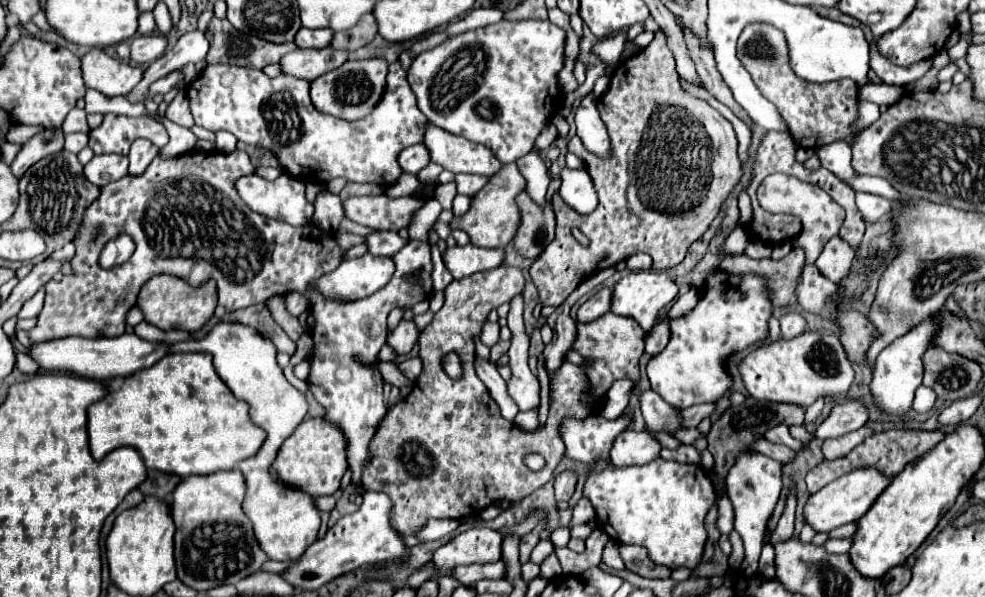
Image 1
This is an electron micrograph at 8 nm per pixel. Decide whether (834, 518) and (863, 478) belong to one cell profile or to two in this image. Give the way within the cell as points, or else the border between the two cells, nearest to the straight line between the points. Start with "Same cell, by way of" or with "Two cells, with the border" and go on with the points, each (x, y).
Same cell, by way of (848, 504)

